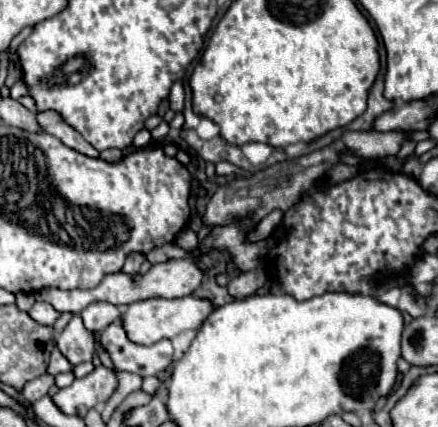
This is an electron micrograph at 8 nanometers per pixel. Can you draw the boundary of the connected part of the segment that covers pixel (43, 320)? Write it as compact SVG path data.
M36 301L28 313L40 325L54 325L54 321L60 317L60 313L56 313L56 309L52 309L52 305L40 303L40 301Z

